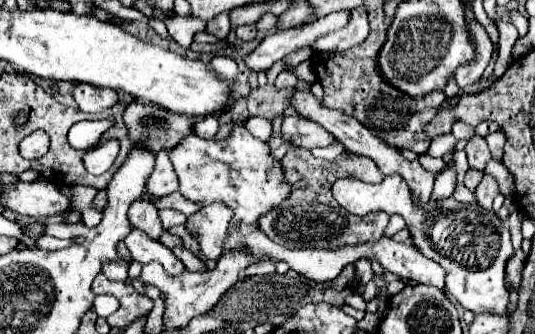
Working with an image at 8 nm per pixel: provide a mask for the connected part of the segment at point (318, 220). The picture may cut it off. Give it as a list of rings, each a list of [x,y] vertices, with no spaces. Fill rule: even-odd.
[[[289,149],[285,153],[285,157],[281,159],[281,167],[285,169],[287,183],[295,183],[295,181],[303,179],[307,183],[307,187],[293,189],[291,195],[281,205],[277,205],[275,209],[269,209],[265,215],[259,217],[259,229],[271,241],[275,241],[279,245],[287,245],[287,249],[307,249],[307,247],[335,249],[335,247],[351,245],[355,241],[379,241],[383,237],[383,231],[389,221],[387,213],[377,211],[367,217],[355,217],[355,215],[343,211],[331,194],[331,185],[341,177],[373,179],[373,183],[379,183],[383,179],[383,175],[369,157],[341,153],[335,161],[327,161],[313,157],[309,149]]]

